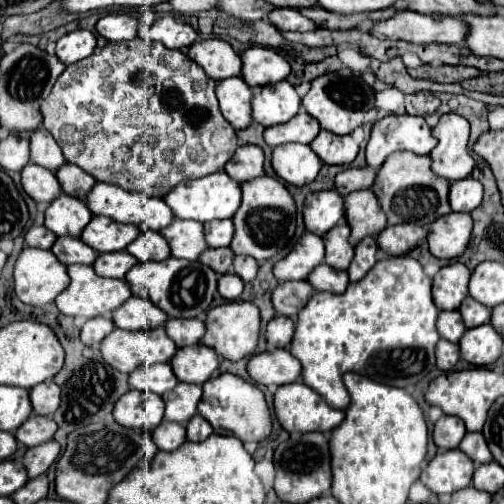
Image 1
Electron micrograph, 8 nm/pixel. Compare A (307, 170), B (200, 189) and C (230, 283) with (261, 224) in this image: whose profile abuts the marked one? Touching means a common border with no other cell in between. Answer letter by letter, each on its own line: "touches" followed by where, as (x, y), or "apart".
A: touches (283, 181)
B: touches (240, 201)
C: apart

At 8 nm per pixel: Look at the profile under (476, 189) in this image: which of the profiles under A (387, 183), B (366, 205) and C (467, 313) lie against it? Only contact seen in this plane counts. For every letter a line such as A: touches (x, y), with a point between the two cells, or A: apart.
A: touches (447, 197)
B: apart
C: apart

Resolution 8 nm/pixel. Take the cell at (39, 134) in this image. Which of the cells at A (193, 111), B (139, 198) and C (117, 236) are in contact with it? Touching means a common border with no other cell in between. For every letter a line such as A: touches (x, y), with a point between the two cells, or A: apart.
A: touches (55, 141)
B: apart
C: apart

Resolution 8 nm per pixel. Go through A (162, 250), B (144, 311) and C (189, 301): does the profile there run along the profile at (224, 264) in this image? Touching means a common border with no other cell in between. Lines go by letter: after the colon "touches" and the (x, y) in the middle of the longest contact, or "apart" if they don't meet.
A: apart
B: apart
C: touches (208, 266)

